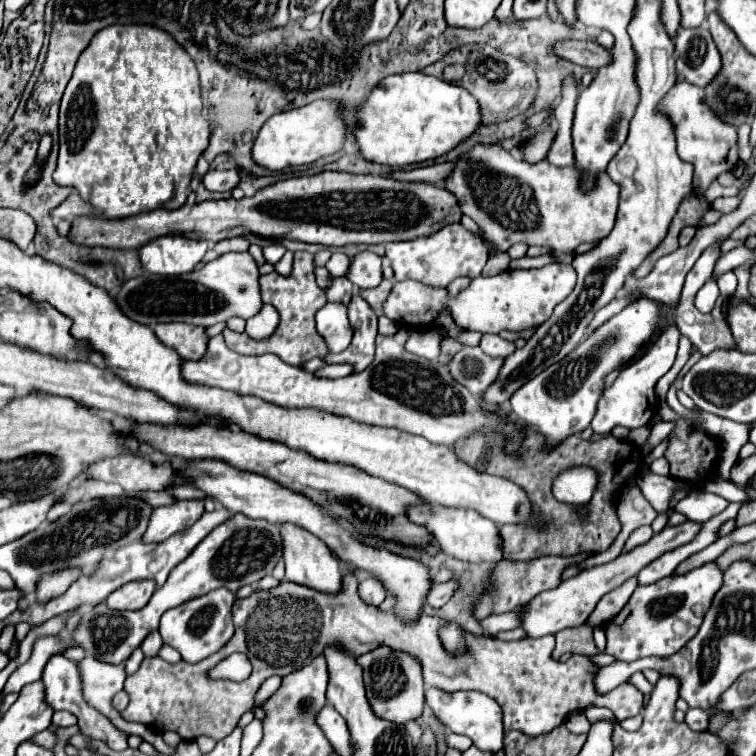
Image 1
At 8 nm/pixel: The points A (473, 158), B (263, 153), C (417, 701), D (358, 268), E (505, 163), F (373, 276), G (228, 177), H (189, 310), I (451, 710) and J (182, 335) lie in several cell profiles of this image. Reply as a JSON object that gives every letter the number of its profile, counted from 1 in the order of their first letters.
{"A":1,"B":2,"C":3,"D":4,"E":1,"F":4,"G":5,"H":6,"I":7,"J":8}

